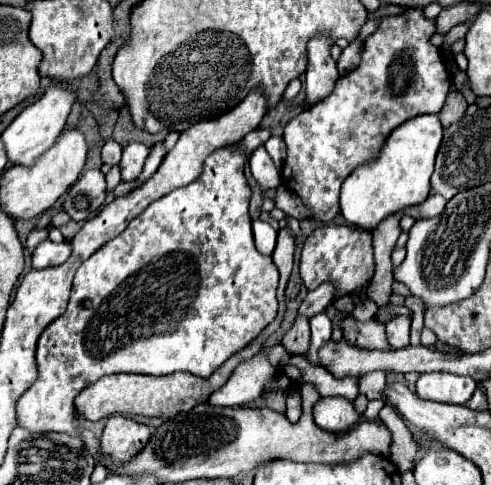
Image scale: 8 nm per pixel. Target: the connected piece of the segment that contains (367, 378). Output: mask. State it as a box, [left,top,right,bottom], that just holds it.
[360,371,386,399]

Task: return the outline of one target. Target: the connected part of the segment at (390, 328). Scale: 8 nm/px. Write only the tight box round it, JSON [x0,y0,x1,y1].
[386,315,410,347]

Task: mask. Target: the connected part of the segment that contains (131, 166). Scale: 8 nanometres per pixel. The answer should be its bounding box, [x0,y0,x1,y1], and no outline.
[120,143,148,181]

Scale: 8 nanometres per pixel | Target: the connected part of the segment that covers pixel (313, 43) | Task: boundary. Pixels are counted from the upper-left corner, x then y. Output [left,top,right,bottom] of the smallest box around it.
[304,35,338,107]

